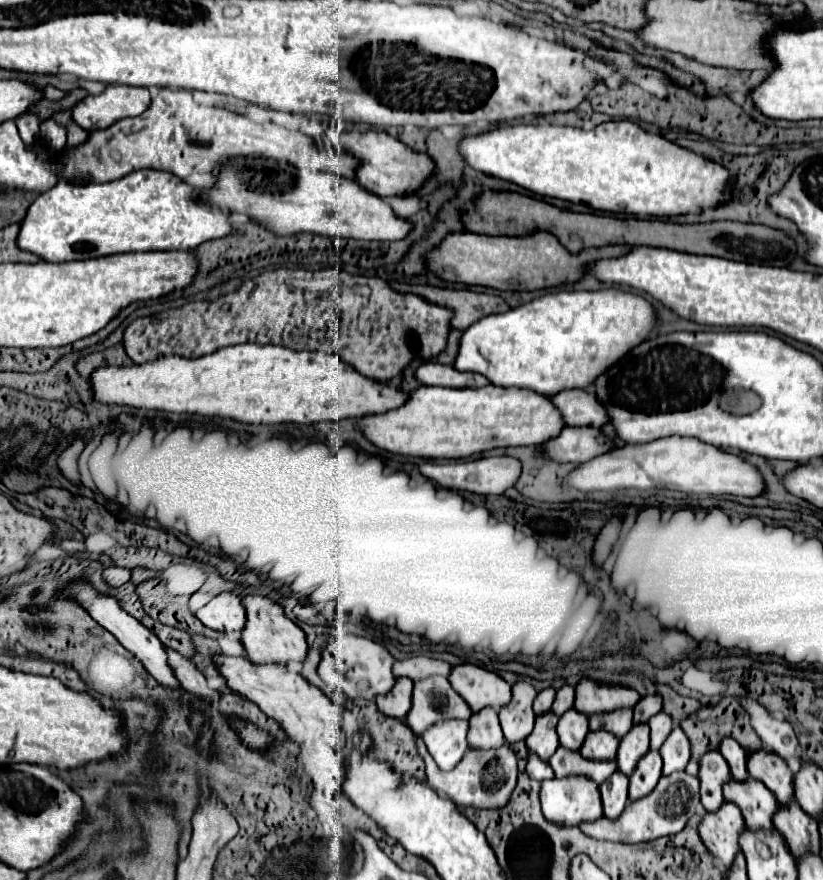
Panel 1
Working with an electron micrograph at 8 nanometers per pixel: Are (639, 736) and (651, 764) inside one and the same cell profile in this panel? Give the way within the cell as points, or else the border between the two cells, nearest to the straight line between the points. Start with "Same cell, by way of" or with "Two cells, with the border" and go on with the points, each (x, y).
Two cells, with the border (629, 777), (635, 772), (637, 764), (650, 749)

